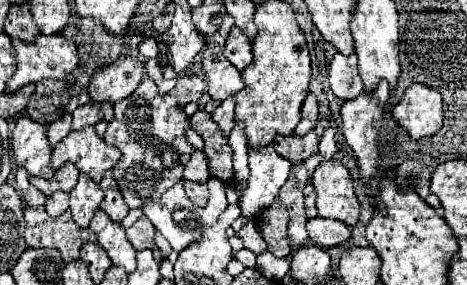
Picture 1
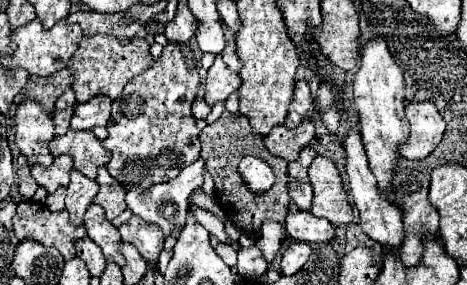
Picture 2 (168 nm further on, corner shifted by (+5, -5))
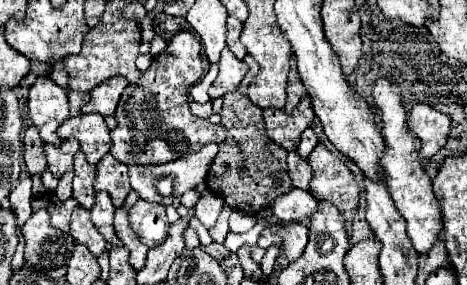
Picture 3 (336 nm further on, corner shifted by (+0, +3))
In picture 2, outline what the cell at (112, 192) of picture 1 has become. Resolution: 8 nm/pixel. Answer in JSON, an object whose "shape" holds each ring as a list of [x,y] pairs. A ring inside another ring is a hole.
{"shape":[[[99,168],[97,182],[99,182],[101,190],[99,190],[99,194],[95,196],[93,202],[99,204],[105,210],[105,216],[109,220],[113,220],[127,208],[127,204],[125,204],[125,190],[123,190],[123,186],[117,180],[113,180],[109,176],[107,168]]]}

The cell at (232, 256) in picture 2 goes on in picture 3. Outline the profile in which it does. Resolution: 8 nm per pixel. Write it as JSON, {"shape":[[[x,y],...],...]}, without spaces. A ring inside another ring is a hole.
{"shape":[[[224,206],[224,210],[220,212],[216,224],[208,230],[210,236],[214,238],[214,242],[218,242],[218,244],[222,244],[224,238],[226,238],[226,234],[228,234],[228,216],[230,216],[230,212],[232,212],[232,208],[230,206]]]}

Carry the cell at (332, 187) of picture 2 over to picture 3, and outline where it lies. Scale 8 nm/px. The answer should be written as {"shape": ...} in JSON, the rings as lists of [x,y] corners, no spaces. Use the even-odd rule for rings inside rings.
{"shape":[[[318,144],[308,156],[308,162],[314,170],[310,194],[316,200],[332,202],[340,212],[358,208],[360,188],[348,166],[336,154],[332,154],[324,144]]]}

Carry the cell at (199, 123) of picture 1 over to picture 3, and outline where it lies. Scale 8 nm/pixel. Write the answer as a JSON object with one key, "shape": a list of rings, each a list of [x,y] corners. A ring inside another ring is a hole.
{"shape":[[[234,90],[224,96],[224,108],[220,116],[222,126],[226,128],[226,142],[218,146],[220,150],[210,164],[206,188],[222,196],[230,208],[254,216],[260,210],[270,208],[276,196],[292,188],[292,180],[286,170],[288,152],[266,136],[262,110],[252,104],[242,90]]]}

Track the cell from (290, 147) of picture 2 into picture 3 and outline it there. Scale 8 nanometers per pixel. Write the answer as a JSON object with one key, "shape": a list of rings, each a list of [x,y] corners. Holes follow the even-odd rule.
{"shape":[[[306,94],[298,108],[294,108],[292,114],[286,114],[284,110],[276,110],[276,108],[266,108],[262,112],[264,116],[264,124],[266,124],[266,134],[280,144],[286,150],[294,150],[298,146],[300,134],[312,126],[314,122],[314,110],[312,110],[312,100]]]}

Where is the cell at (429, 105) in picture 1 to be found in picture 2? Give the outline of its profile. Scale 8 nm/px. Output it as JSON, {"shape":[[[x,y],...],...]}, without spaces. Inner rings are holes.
{"shape":[[[409,102],[405,106],[405,114],[411,126],[409,142],[401,144],[401,156],[409,160],[425,158],[433,152],[433,148],[441,142],[445,132],[445,120],[433,102]]]}

